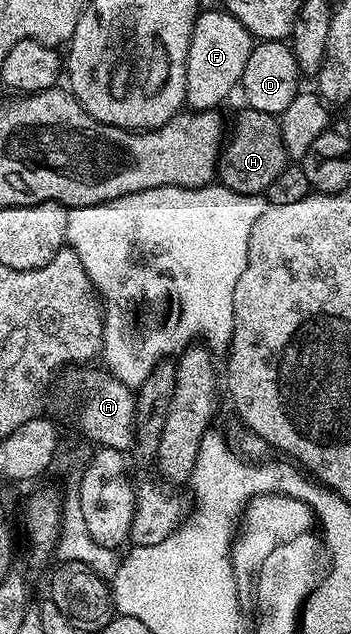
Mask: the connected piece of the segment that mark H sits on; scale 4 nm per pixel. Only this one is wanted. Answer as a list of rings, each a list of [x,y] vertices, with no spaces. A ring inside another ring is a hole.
[[[242,106],[237,120],[231,123],[231,130],[223,144],[219,156],[220,186],[231,189],[240,195],[261,195],[283,173],[290,162],[289,154],[283,149],[281,124],[278,116],[271,113],[259,113],[259,109]]]

